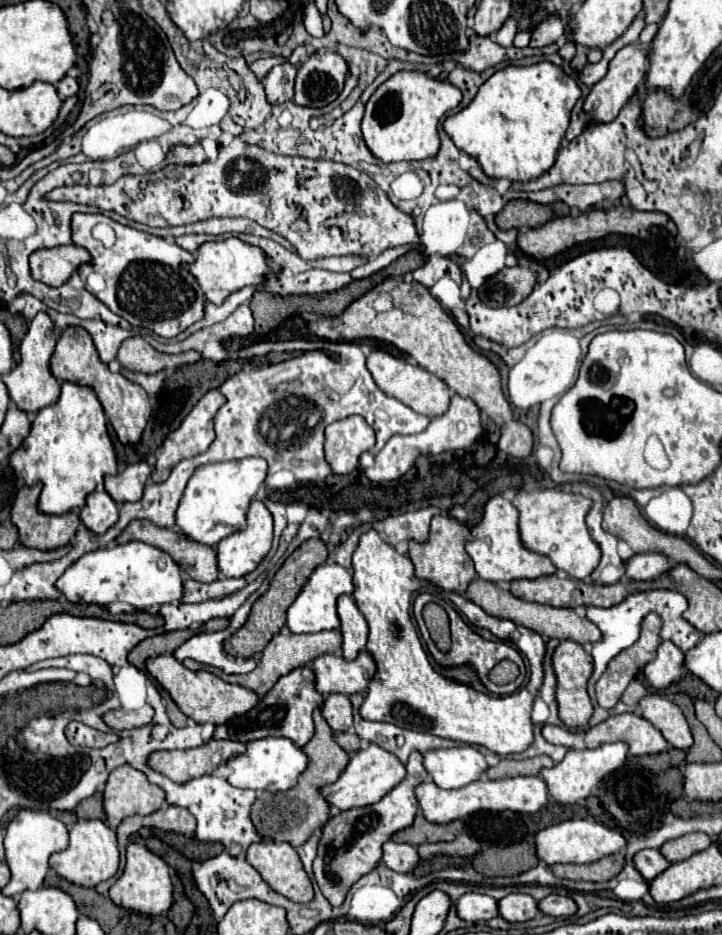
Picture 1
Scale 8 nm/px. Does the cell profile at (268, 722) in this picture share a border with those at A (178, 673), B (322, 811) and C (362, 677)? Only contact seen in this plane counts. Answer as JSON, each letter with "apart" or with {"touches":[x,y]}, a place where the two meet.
{"A":{"touches":[240,716]},"B":{"touches":[314,725]},"C":{"touches":[315,682]}}

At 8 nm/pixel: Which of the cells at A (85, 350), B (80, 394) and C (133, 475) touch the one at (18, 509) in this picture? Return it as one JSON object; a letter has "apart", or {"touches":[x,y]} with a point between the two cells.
{"A":"apart","B":{"touches":[38,499]},"C":"apart"}

